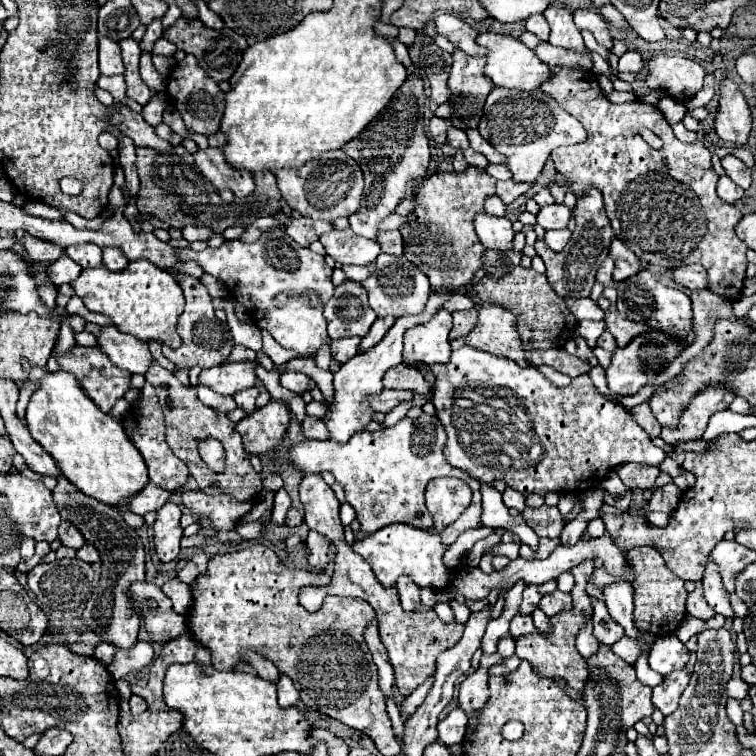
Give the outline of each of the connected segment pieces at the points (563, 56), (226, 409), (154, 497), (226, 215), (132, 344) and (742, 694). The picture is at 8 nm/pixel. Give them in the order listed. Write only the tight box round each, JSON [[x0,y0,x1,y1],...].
[[534,43,592,69],[196,387,236,413],[118,483,170,515],[136,149,282,233],[96,325,150,373],[726,677,750,700]]

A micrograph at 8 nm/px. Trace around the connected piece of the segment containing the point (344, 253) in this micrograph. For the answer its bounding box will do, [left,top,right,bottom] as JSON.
[320,229,380,265]

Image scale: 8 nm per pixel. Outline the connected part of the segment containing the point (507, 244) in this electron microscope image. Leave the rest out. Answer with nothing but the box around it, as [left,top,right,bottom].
[474,213,514,251]

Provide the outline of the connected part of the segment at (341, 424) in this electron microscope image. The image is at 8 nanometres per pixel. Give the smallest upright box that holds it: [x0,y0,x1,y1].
[322,291,452,443]

